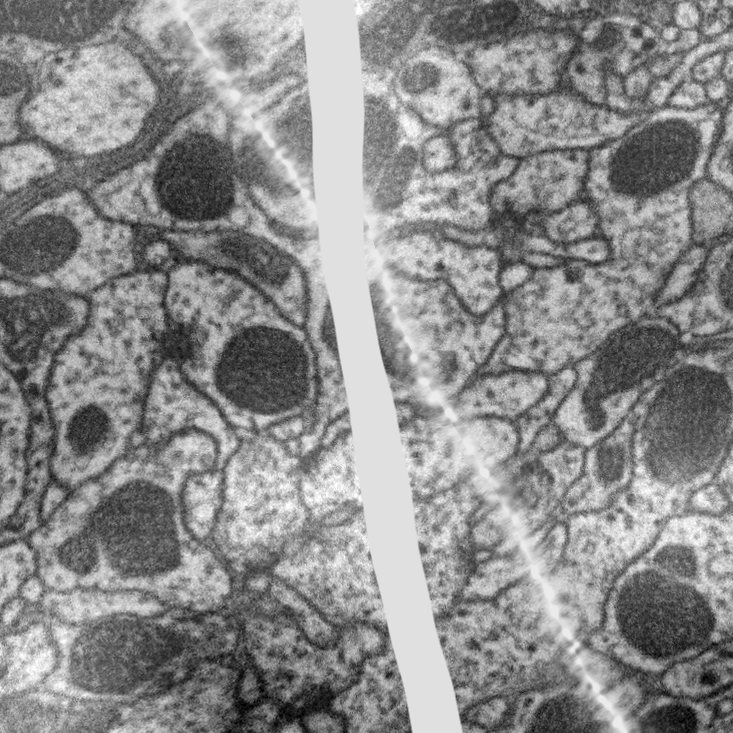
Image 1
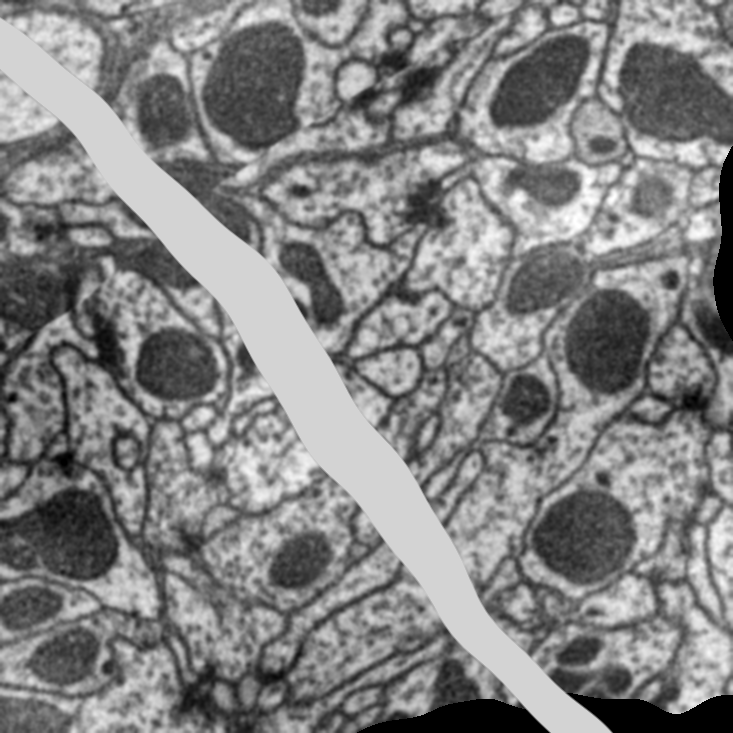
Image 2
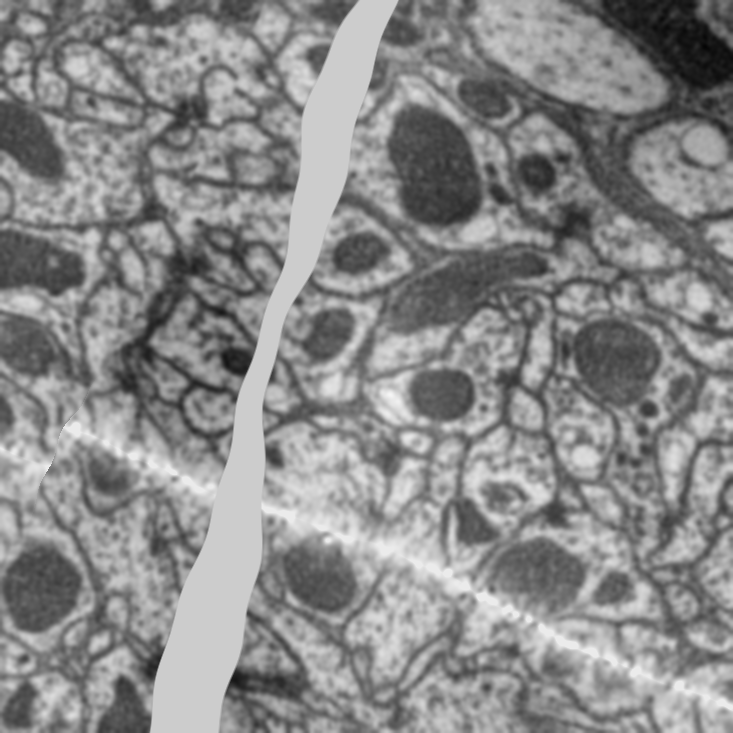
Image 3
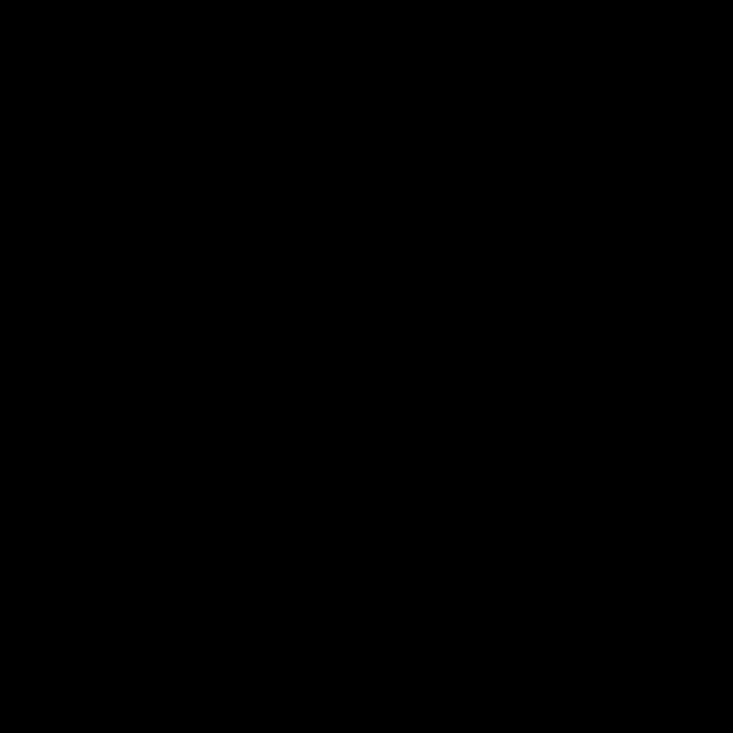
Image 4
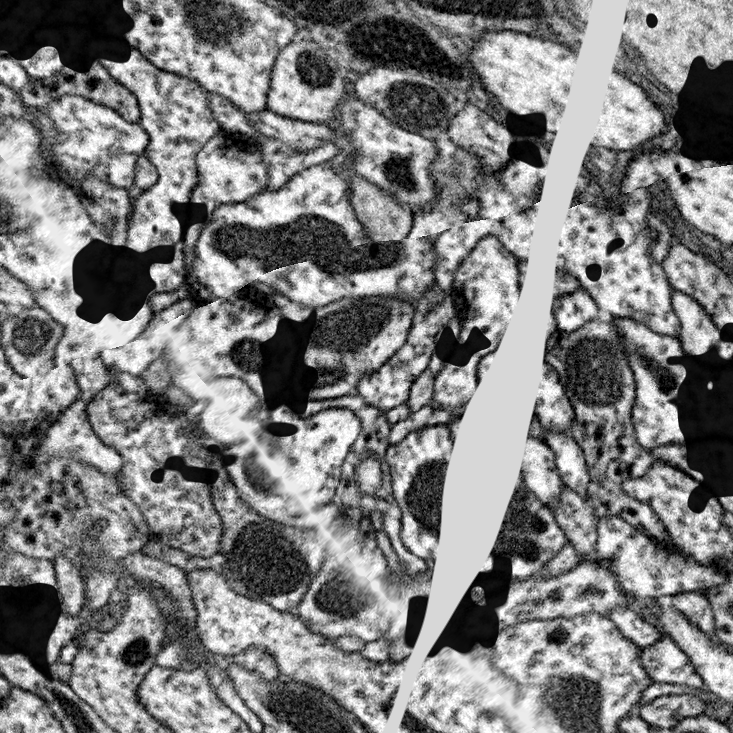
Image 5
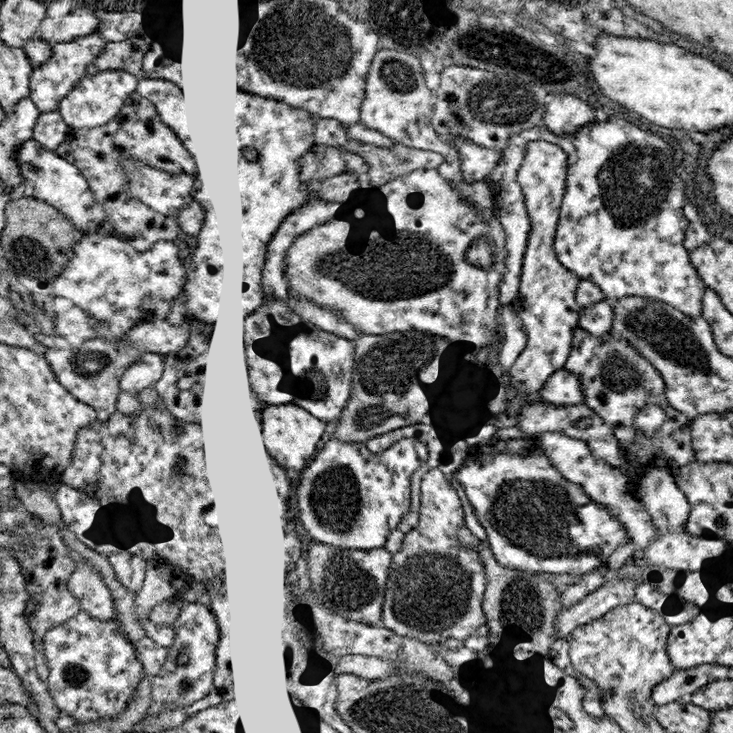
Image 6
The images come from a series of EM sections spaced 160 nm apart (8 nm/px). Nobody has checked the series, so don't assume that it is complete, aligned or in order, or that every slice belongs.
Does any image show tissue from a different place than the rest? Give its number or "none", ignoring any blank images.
none

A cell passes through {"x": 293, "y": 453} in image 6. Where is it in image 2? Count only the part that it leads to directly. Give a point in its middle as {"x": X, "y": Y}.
{"x": 396, "y": 371}

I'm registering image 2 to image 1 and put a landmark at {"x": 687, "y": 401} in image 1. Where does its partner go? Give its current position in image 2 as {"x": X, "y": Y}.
{"x": 603, "y": 318}

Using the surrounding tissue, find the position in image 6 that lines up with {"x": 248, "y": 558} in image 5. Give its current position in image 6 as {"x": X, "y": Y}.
{"x": 327, "y": 577}

